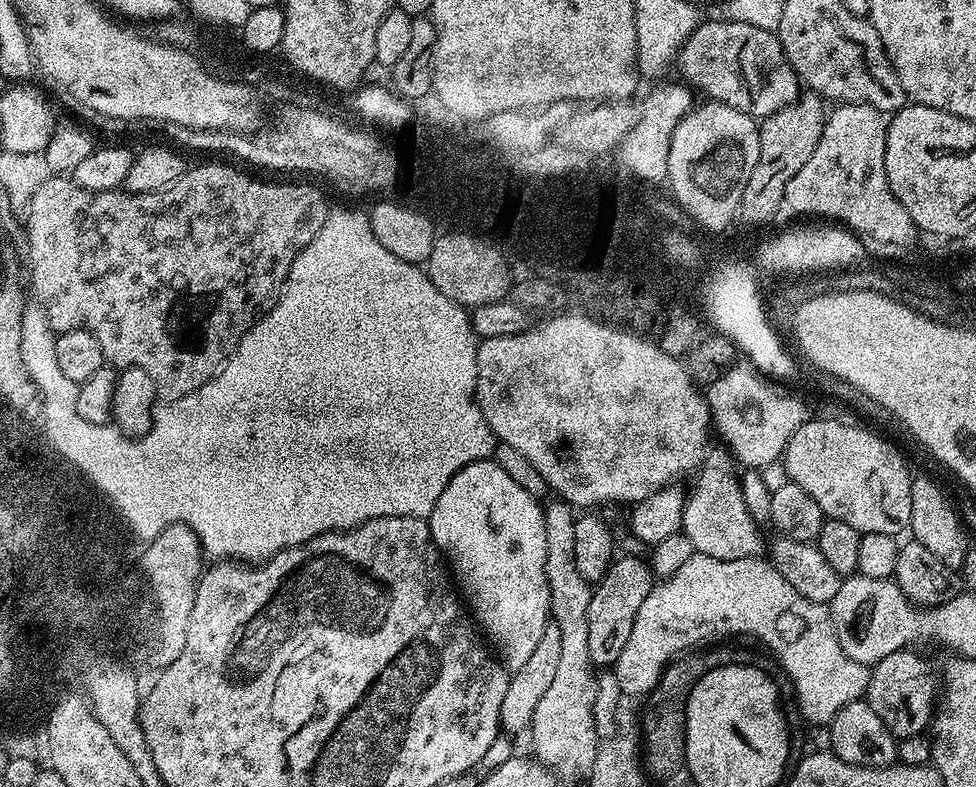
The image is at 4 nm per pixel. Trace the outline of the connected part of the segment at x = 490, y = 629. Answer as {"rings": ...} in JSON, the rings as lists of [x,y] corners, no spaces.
{"rings":[[[489,458],[466,465],[450,478],[427,521],[432,541],[446,557],[475,623],[489,641],[496,643],[495,651],[509,669],[522,667],[542,639],[542,630],[550,623],[552,614],[550,586],[546,582],[546,522],[541,501],[522,490],[495,459]]]}

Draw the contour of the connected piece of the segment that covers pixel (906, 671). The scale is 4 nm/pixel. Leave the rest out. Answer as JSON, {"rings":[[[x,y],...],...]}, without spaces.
{"rings":[[[916,650],[886,654],[886,658],[871,665],[866,699],[874,714],[886,722],[886,730],[890,730],[893,736],[919,736],[929,727],[934,716],[934,705],[938,700],[937,673],[936,676],[932,673],[931,666]]]}

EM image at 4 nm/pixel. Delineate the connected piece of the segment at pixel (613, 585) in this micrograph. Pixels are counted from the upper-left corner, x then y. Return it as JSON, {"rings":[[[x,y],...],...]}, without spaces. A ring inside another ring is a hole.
{"rings":[[[636,556],[613,559],[608,573],[593,587],[590,607],[586,610],[588,645],[593,665],[612,666],[616,663],[627,639],[630,638],[638,606],[646,602],[646,594],[650,594],[653,583],[654,573],[647,559],[639,560]]]}

